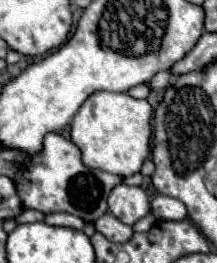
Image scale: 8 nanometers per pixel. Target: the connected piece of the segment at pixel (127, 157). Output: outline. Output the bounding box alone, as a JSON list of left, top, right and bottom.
[71,91,151,177]

